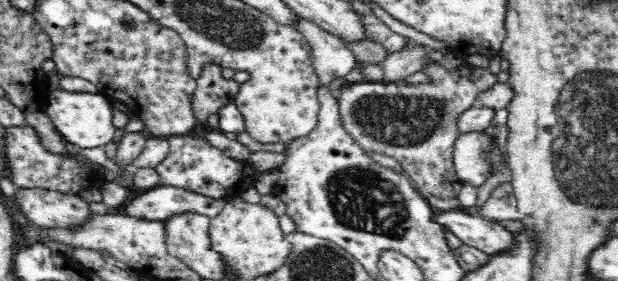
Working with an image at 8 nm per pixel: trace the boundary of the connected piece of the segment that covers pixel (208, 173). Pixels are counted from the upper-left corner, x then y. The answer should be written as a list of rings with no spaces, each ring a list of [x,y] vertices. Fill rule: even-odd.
[[[187,133],[185,136],[170,136],[168,155],[155,167],[160,176],[158,186],[172,186],[198,193],[212,199],[226,199],[228,196],[255,188],[258,171],[248,160],[238,161],[228,157],[221,149],[210,143],[210,137],[201,133]]]

